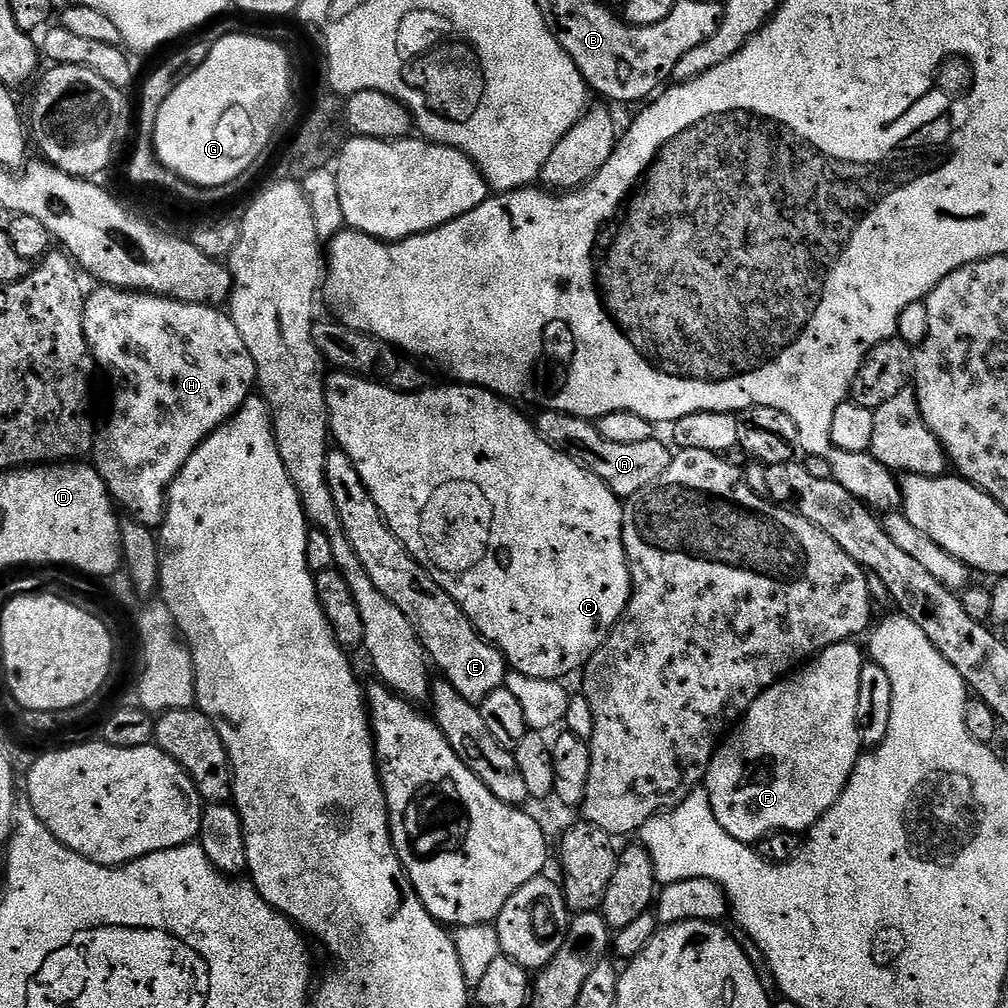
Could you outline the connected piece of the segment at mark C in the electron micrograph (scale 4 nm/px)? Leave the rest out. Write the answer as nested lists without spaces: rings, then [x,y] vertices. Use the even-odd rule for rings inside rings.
[[[336,370],[331,374],[333,376],[329,375],[324,381],[331,439],[335,443],[337,440],[339,451],[346,453],[350,462],[354,462],[358,478],[362,478],[388,529],[404,543],[408,553],[427,570],[430,578],[434,578],[434,582],[450,594],[477,632],[504,653],[511,671],[521,672],[530,678],[559,681],[571,672],[579,673],[588,659],[604,645],[604,639],[620,621],[632,598],[632,579],[622,538],[624,504],[621,497],[615,496],[610,486],[606,486],[606,482],[602,482],[602,478],[595,476],[590,469],[583,468],[578,461],[547,444],[538,434],[535,423],[527,420],[515,403],[494,392],[459,382],[448,382],[445,388],[425,386],[419,392],[395,392],[385,384],[350,372]]]

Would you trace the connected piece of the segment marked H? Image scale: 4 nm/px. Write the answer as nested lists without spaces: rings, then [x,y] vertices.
[[[96,286],[87,293],[84,301],[84,333],[88,349],[96,360],[96,367],[108,379],[108,388],[112,397],[108,400],[108,417],[103,417],[99,425],[96,440],[90,453],[91,463],[97,474],[103,478],[108,487],[108,494],[121,509],[128,511],[131,519],[137,520],[142,526],[156,530],[164,522],[164,510],[168,502],[168,487],[174,478],[186,466],[190,454],[198,450],[198,446],[211,432],[223,426],[236,411],[253,395],[256,388],[256,363],[250,358],[250,350],[246,350],[246,342],[242,342],[242,334],[238,334],[238,326],[234,326],[231,315],[216,306],[206,304],[187,304],[181,300],[172,300],[168,296],[154,296],[151,292],[129,292],[127,288],[110,288]]]

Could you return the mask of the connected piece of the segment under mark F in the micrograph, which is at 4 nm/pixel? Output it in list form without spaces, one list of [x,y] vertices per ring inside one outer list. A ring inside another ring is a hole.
[[[849,642],[821,648],[795,674],[789,675],[787,678],[779,680],[774,686],[767,688],[752,703],[748,713],[727,733],[723,743],[717,747],[715,754],[712,755],[708,772],[704,776],[703,787],[708,790],[708,805],[714,810],[714,818],[718,818],[718,826],[722,826],[722,830],[726,830],[726,834],[730,834],[730,838],[743,844],[755,845],[764,837],[769,836],[771,832],[804,834],[816,825],[818,818],[822,818],[822,814],[826,814],[826,810],[830,810],[830,806],[834,806],[834,802],[838,802],[842,790],[848,785],[848,779],[854,766],[860,761],[862,755],[860,731],[858,730],[858,678],[862,674],[866,656],[861,645],[859,648],[856,644],[859,643]]]

